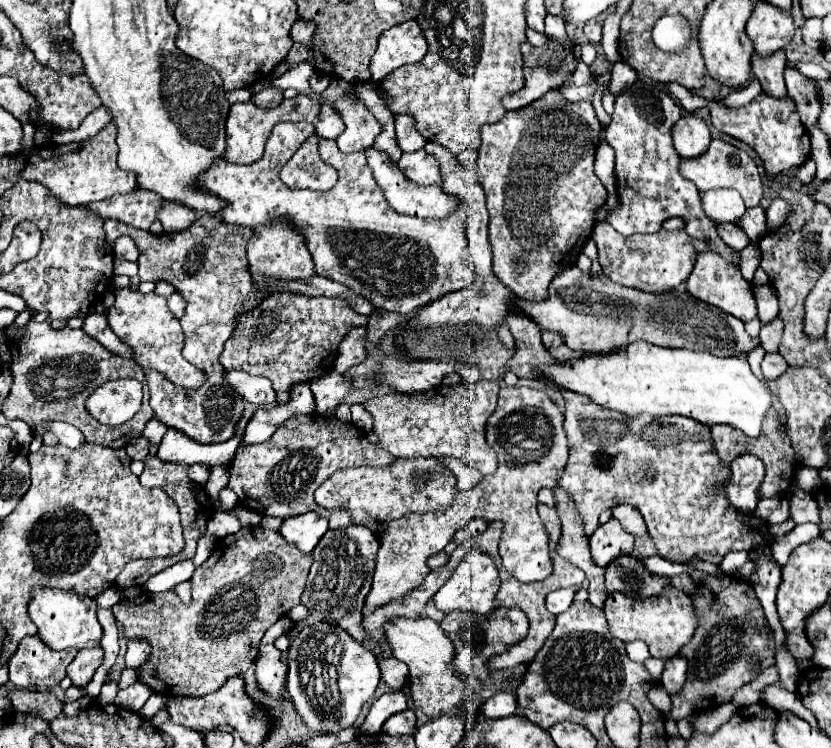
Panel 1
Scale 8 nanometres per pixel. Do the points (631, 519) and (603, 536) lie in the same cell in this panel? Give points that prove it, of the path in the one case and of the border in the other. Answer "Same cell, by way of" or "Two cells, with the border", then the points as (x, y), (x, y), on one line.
Two cells, with the border (613, 516), (638, 541)

